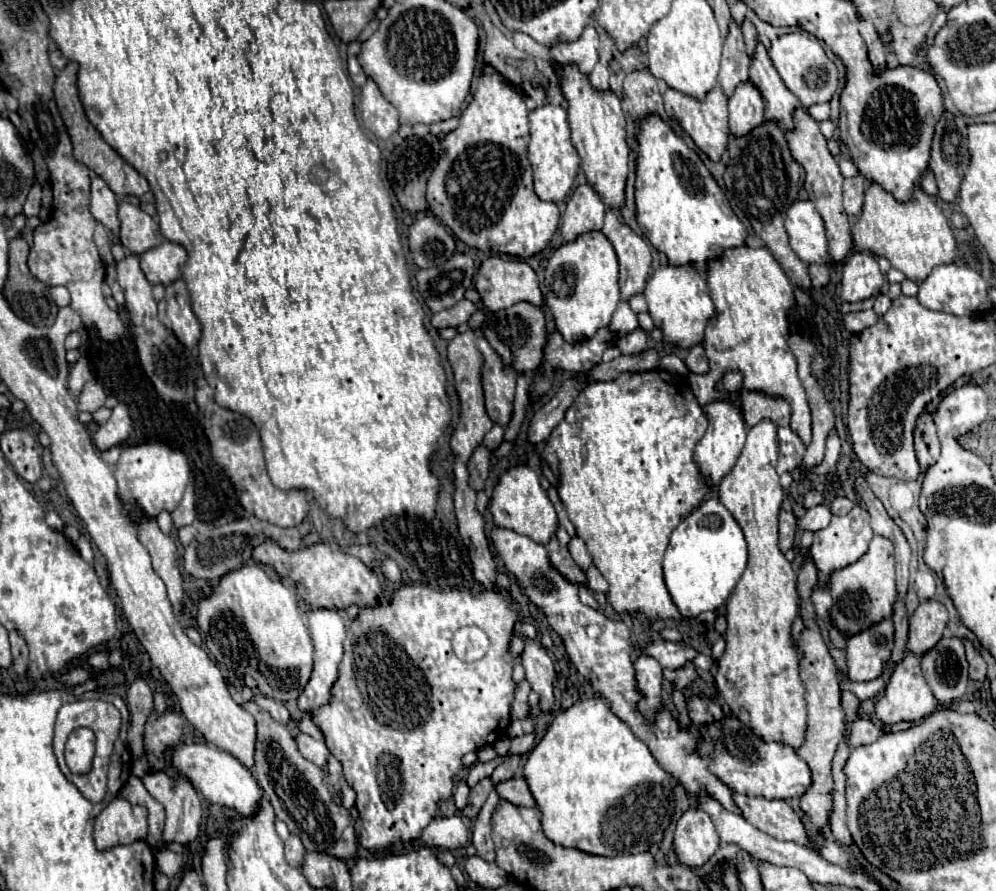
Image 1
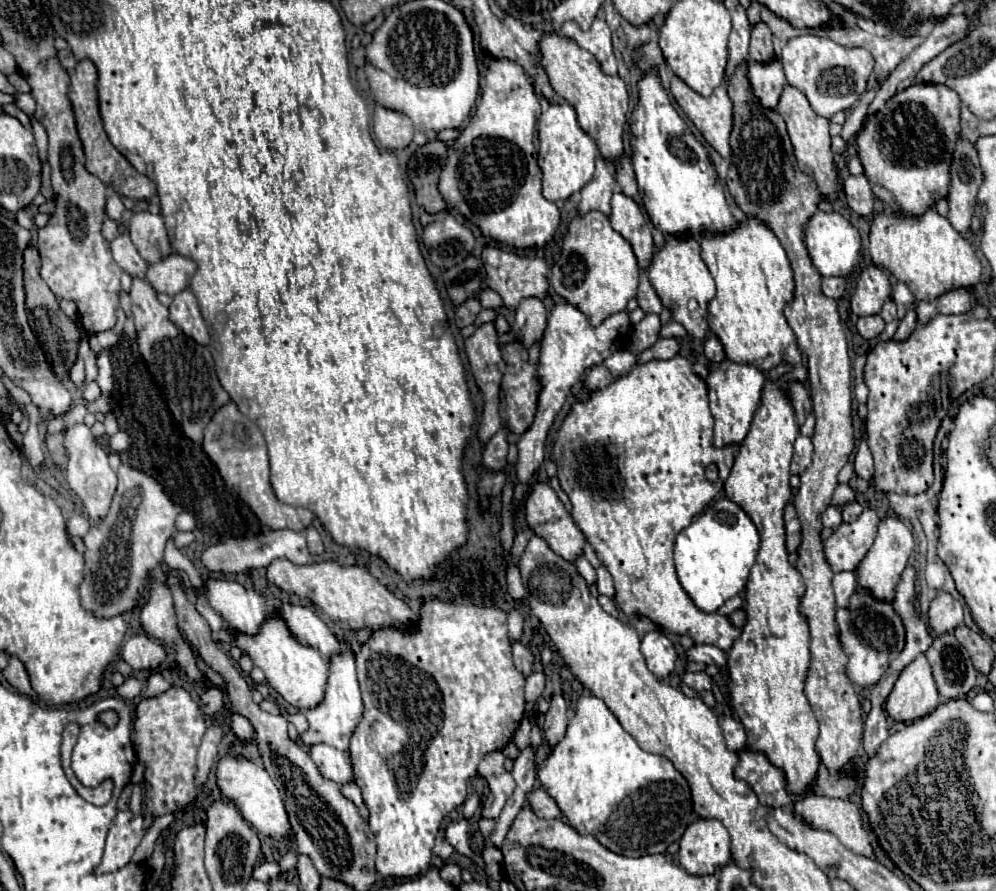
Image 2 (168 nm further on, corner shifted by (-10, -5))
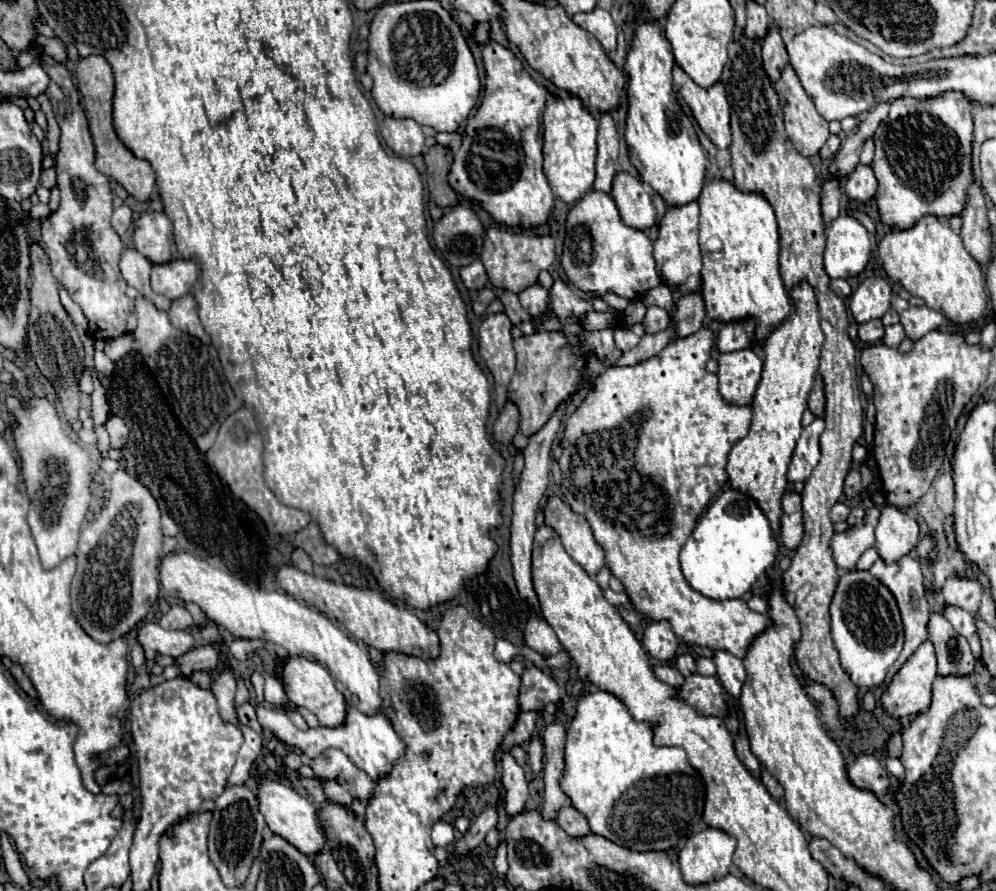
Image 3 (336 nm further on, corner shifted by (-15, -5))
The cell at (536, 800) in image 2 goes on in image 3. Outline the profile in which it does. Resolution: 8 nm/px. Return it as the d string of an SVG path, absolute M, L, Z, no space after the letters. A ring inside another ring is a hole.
M571 804L563 806L559 812L557 812L557 824L569 834L569 836L585 836L589 834L589 824L585 820L583 814L579 814Z

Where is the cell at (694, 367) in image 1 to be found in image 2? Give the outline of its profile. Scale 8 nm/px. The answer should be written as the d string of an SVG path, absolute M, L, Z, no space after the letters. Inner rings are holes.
M710 336L704 344L704 354L708 360L712 362L722 362L726 358L726 352L724 352L724 346L722 342L716 338L716 336Z

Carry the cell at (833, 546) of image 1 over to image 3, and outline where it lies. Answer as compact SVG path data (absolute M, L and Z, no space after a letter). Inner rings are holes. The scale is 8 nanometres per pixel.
M869 506L863 518L863 524L851 526L841 534L833 534L831 540L831 550L833 550L833 560L837 568L841 570L853 570L855 562L861 558L865 550L869 550L875 544L875 524L879 522L879 508Z

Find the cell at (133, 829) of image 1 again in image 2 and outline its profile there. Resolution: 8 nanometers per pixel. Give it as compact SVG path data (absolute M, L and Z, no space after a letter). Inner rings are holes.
M130 810L118 812L106 838L104 858L98 864L98 868L94 868L94 874L108 874L124 868L130 862L144 834L146 834L146 828L144 828L142 816L136 816Z

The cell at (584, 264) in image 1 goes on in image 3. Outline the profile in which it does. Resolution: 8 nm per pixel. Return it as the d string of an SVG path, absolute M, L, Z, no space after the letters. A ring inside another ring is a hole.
M595 190L579 200L567 216L561 266L567 280L585 294L593 292L603 296L611 292L627 300L635 300L661 284L661 276L655 270L653 244L649 242L647 234L625 226L613 198Z

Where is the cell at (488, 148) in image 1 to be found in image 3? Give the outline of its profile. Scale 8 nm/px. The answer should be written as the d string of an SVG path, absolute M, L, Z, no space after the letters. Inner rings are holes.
M489 42L483 48L483 64L485 64L485 96L469 120L463 144L455 154L455 162L449 172L449 186L467 200L479 200L481 206L489 212L489 216L503 226L519 226L519 228L537 228L543 226L555 206L555 196L549 188L549 182L543 174L543 130L541 130L541 114L545 112L545 94L547 90L537 86L535 80L527 74L521 60L509 50L499 46L497 42Z

